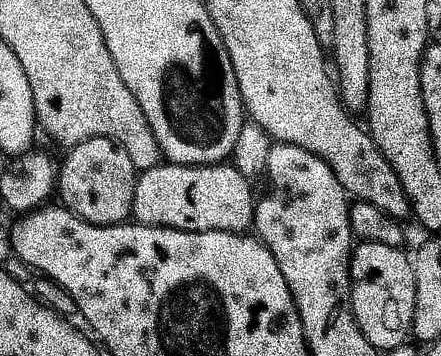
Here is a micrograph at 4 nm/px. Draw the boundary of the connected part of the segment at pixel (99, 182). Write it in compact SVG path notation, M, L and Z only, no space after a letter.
M92 138L81 140L68 153L64 165L59 166L58 197L61 197L63 208L75 217L88 221L91 225L122 225L133 216L132 204L136 198L138 170L130 155L116 141L110 138Z

